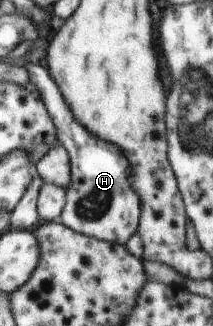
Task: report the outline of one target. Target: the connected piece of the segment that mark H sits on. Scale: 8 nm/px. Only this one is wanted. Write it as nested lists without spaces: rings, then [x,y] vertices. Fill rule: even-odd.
[[[27,60],[22,62],[31,72],[31,83],[40,89],[44,103],[48,103],[48,109],[59,127],[60,143],[71,152],[73,182],[68,192],[68,205],[64,209],[62,221],[74,231],[126,246],[128,239],[137,233],[139,217],[142,214],[138,195],[130,185],[128,159],[114,143],[98,139],[98,135],[88,131],[88,128],[76,119],[50,69],[29,64]]]

